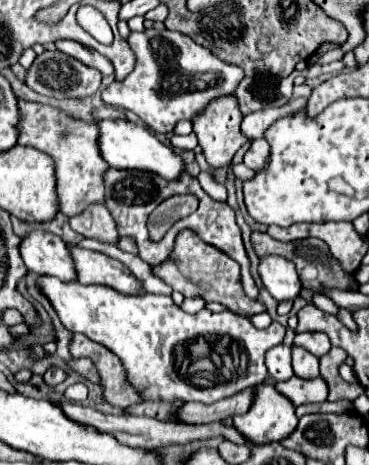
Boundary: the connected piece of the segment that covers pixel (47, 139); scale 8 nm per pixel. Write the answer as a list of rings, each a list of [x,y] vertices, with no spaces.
[[[18,98],[18,110],[20,110],[20,134],[18,144],[32,146],[44,154],[48,154],[54,160],[54,172],[56,172],[56,194],[60,210],[66,216],[80,214],[84,208],[88,208],[92,202],[104,202],[104,180],[102,174],[108,168],[98,152],[98,128],[96,124],[90,124],[80,118],[72,118],[68,112],[38,104],[38,102],[26,102]]]

